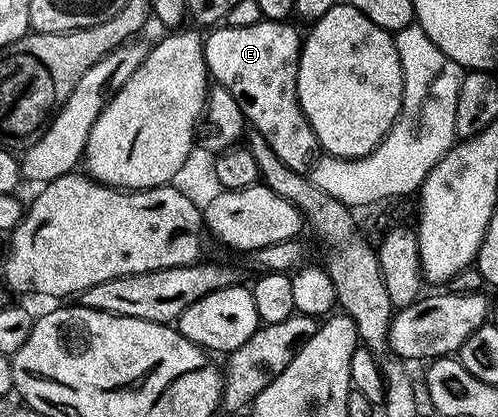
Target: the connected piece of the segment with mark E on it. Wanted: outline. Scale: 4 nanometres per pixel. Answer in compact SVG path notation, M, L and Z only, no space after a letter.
M261 20L251 27L233 28L221 25L210 30L204 38L203 54L210 78L223 85L241 107L248 124L262 133L285 166L306 174L312 167L318 150L318 141L301 111L297 95L297 71L302 38L290 22Z

